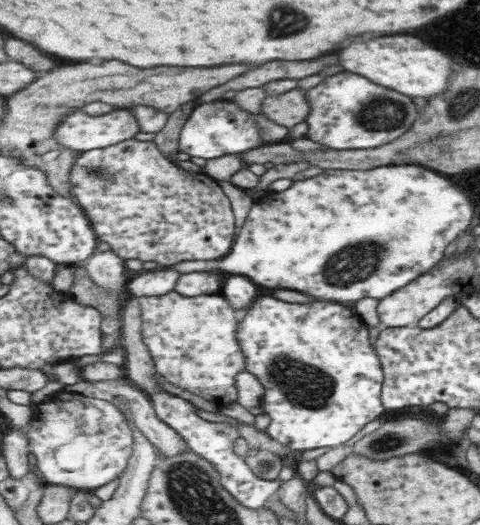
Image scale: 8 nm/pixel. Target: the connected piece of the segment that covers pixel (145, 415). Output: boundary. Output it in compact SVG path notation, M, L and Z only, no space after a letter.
M124 378L108 381L82 381L76 385L66 385L68 394L82 393L85 396L92 396L93 398L104 399L115 403L118 407L122 408L123 412L127 415L128 421L133 421L133 425L143 431L151 440L154 445L159 447L162 456L175 456L185 452L189 447L189 443L184 439L184 436L174 429L169 423L166 423L158 414L154 402L151 400L150 394L142 388L137 389L134 385L129 385Z

